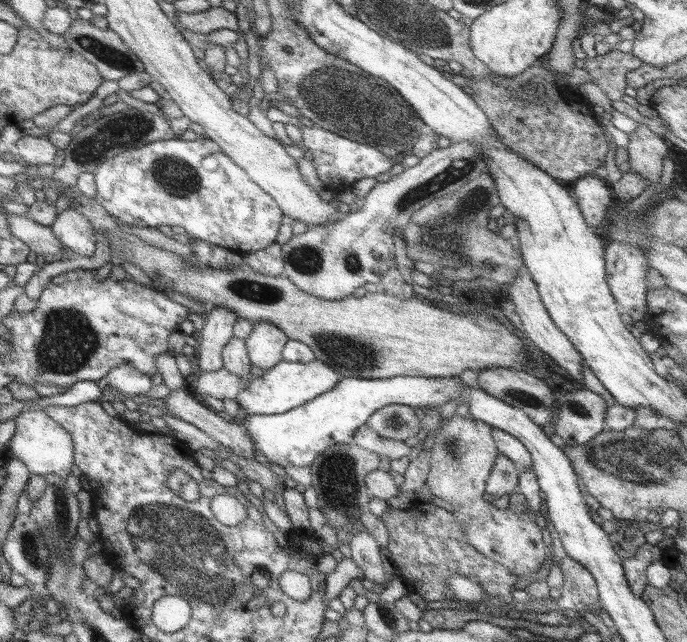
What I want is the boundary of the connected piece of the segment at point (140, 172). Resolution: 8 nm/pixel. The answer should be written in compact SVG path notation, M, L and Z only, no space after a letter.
M157 140L157 142L149 142L145 146L115 154L115 158L107 158L101 164L97 164L95 172L93 172L93 180L95 180L95 200L103 206L103 210L107 214L117 218L119 224L137 226L137 228L143 228L143 226L147 226L147 228L179 226L185 230L185 236L189 236L193 240L203 240L203 242L209 242L213 246L221 246L225 250L239 252L239 254L251 254L251 252L257 252L257 250L263 250L263 248L275 244L275 238L277 238L277 232L279 232L279 226L283 220L283 212L279 210L275 200L269 194L265 194L255 182L251 182L241 168L237 168L233 162L229 162L229 158L225 158L225 154L221 154L221 150L211 140L191 140L191 142L187 142L187 140Z

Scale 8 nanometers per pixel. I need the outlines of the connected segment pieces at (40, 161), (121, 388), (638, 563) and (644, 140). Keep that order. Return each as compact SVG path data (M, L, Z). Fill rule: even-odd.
M23 136L15 142L11 154L17 160L23 160L31 168L41 168L41 166L53 166L55 158L55 146L49 144L45 138L33 138L33 136Z
M121 364L107 374L107 384L113 386L117 392L121 392L125 398L131 398L135 394L143 394L153 386L151 376L141 374L129 364Z
M643 544L641 548L637 548L635 556L629 560L623 560L623 572L625 572L625 580L629 584L629 588L633 590L635 596L641 596L643 588L647 586L647 578L645 578L645 570L649 564L659 560L659 552L653 550L649 544Z
M635 124L635 130L629 132L627 144L629 170L647 178L651 182L649 186L655 186L659 184L661 160L665 158L665 154L669 154L665 138L653 134L645 124Z

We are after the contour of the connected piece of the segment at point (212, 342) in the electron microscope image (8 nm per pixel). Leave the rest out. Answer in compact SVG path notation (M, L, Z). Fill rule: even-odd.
M211 308L207 310L207 318L203 320L203 328L199 330L199 348L197 348L197 368L201 372L219 370L223 366L221 350L233 338L233 324L239 316L233 310Z

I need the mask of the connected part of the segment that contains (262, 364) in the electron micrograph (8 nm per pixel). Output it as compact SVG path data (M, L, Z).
M259 320L251 324L253 324L253 330L243 340L245 350L249 356L249 362L265 372L281 362L281 350L289 338L279 328L275 328L271 322Z

